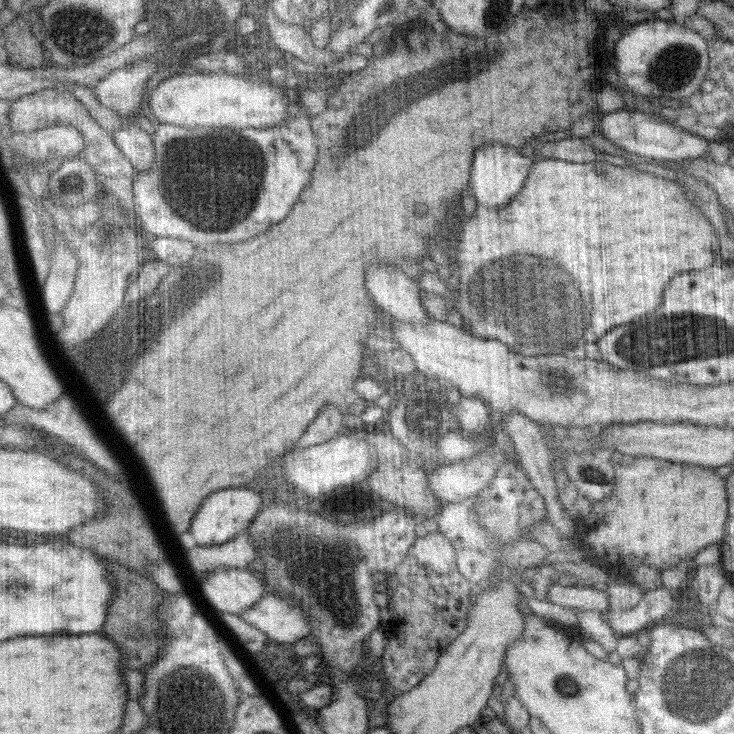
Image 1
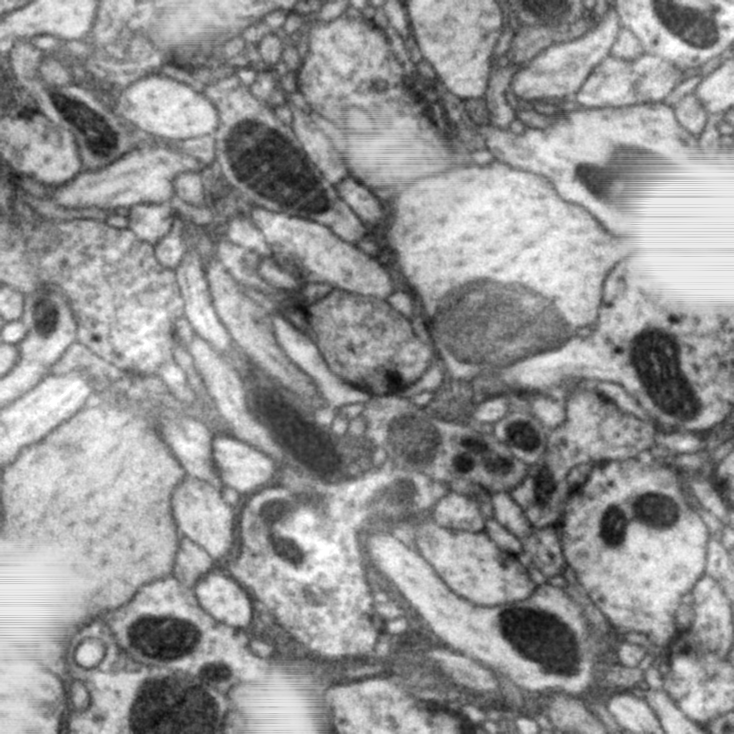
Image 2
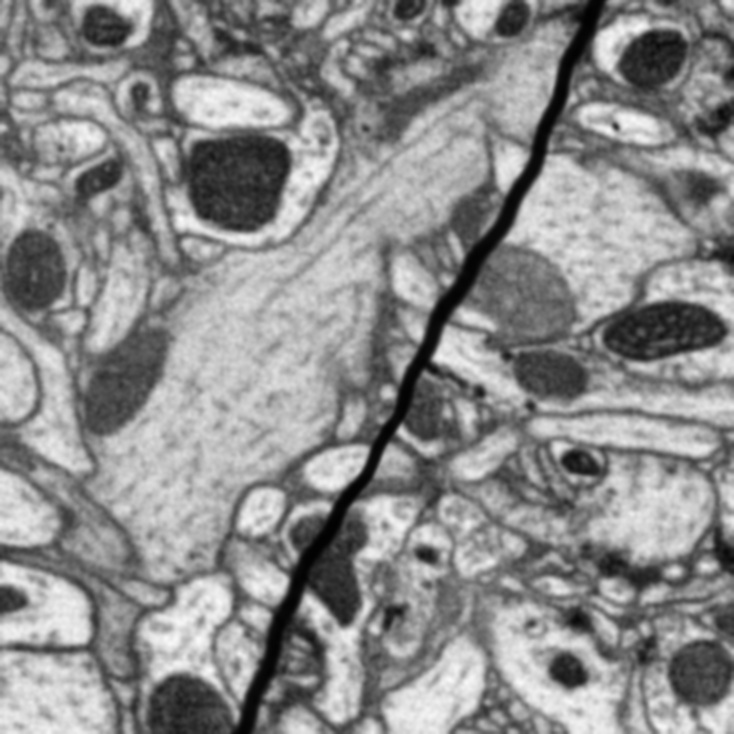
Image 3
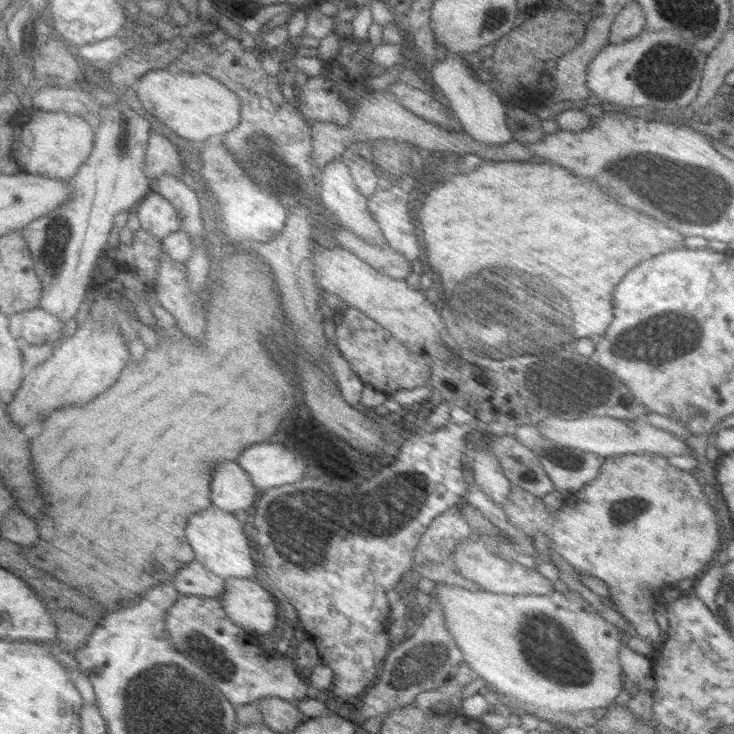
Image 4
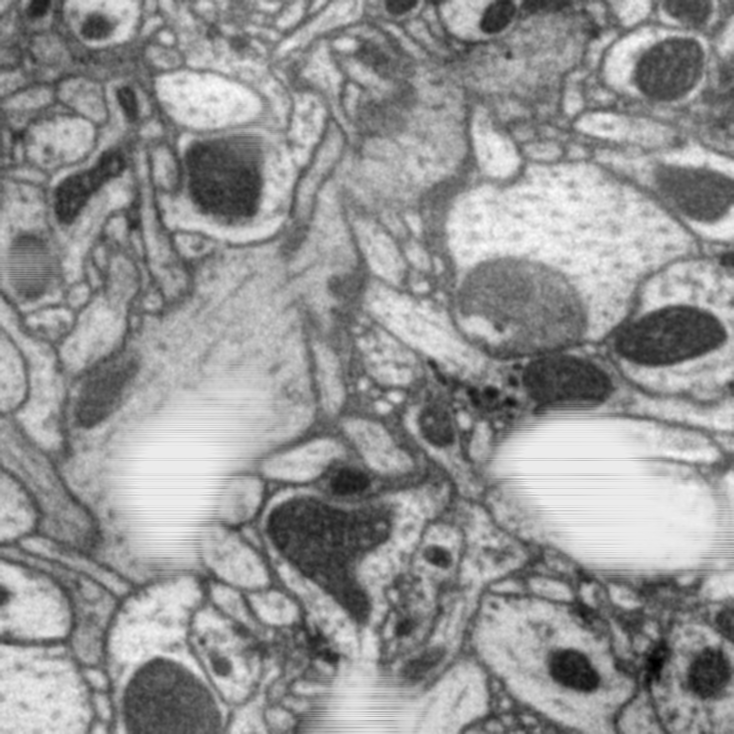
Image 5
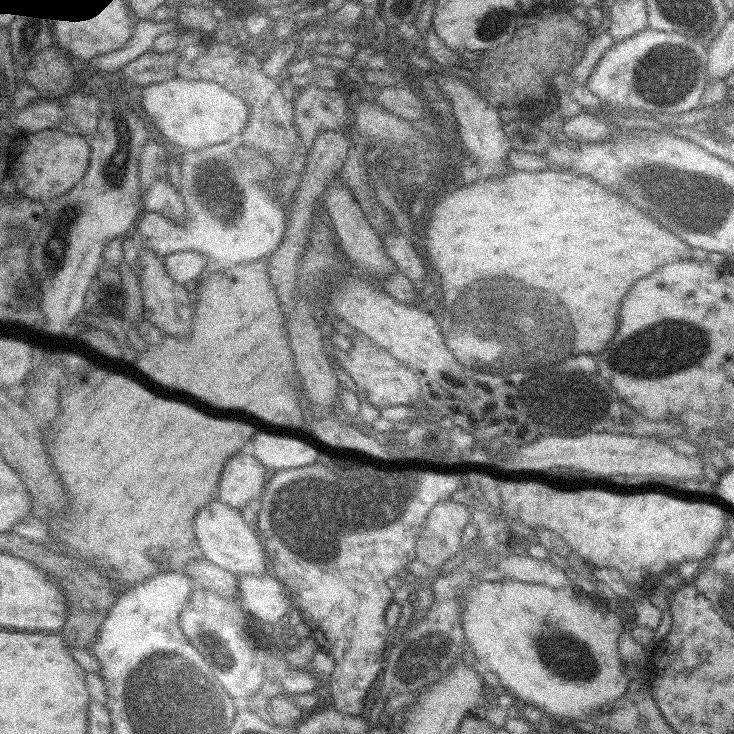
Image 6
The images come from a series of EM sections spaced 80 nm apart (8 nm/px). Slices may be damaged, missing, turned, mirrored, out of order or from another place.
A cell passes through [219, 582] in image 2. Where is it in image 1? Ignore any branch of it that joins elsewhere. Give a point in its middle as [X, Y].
[283, 621]

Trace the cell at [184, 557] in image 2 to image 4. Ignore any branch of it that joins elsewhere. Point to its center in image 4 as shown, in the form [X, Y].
[195, 579]

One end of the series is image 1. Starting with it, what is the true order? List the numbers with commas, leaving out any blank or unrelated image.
1, 3, 5, 6, 4, 2

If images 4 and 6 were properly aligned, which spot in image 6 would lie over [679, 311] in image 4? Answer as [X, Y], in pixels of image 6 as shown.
[676, 323]

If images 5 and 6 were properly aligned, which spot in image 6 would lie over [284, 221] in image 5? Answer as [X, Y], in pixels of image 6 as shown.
[280, 235]

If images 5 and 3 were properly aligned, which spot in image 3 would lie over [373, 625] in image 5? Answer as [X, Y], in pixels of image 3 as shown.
[359, 618]

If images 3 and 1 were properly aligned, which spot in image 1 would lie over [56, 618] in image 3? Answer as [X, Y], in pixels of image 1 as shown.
[63, 603]

